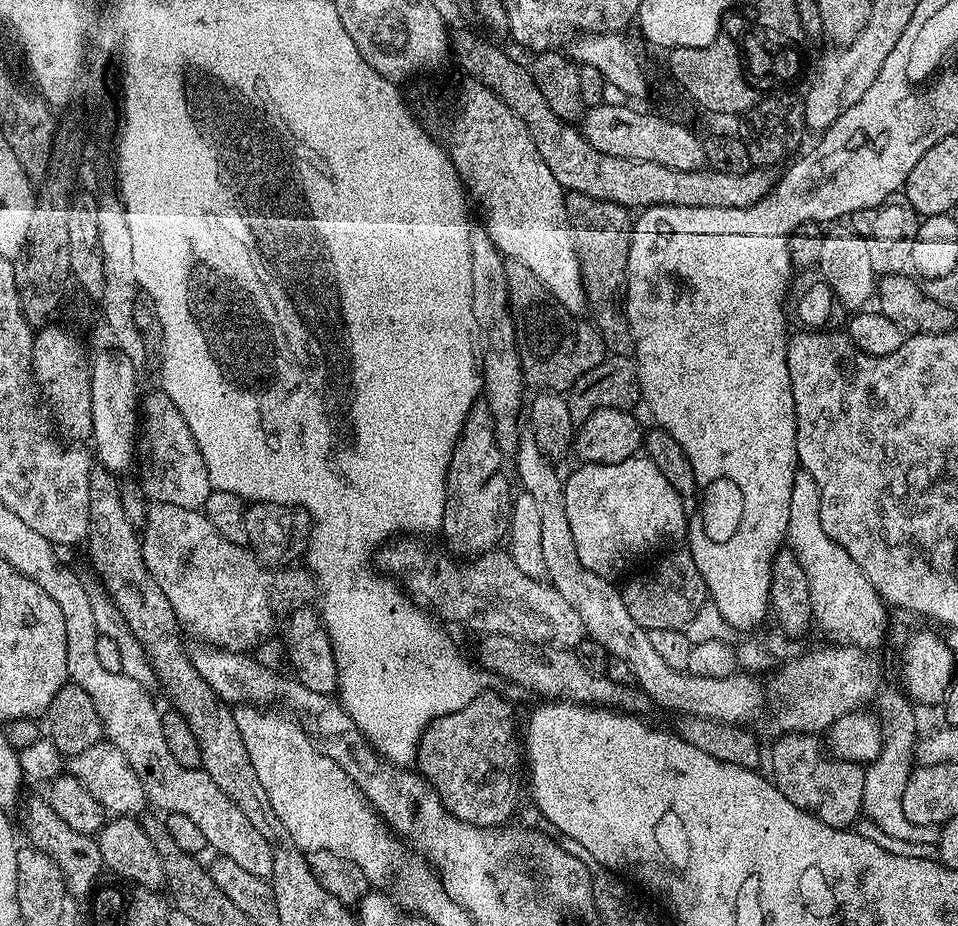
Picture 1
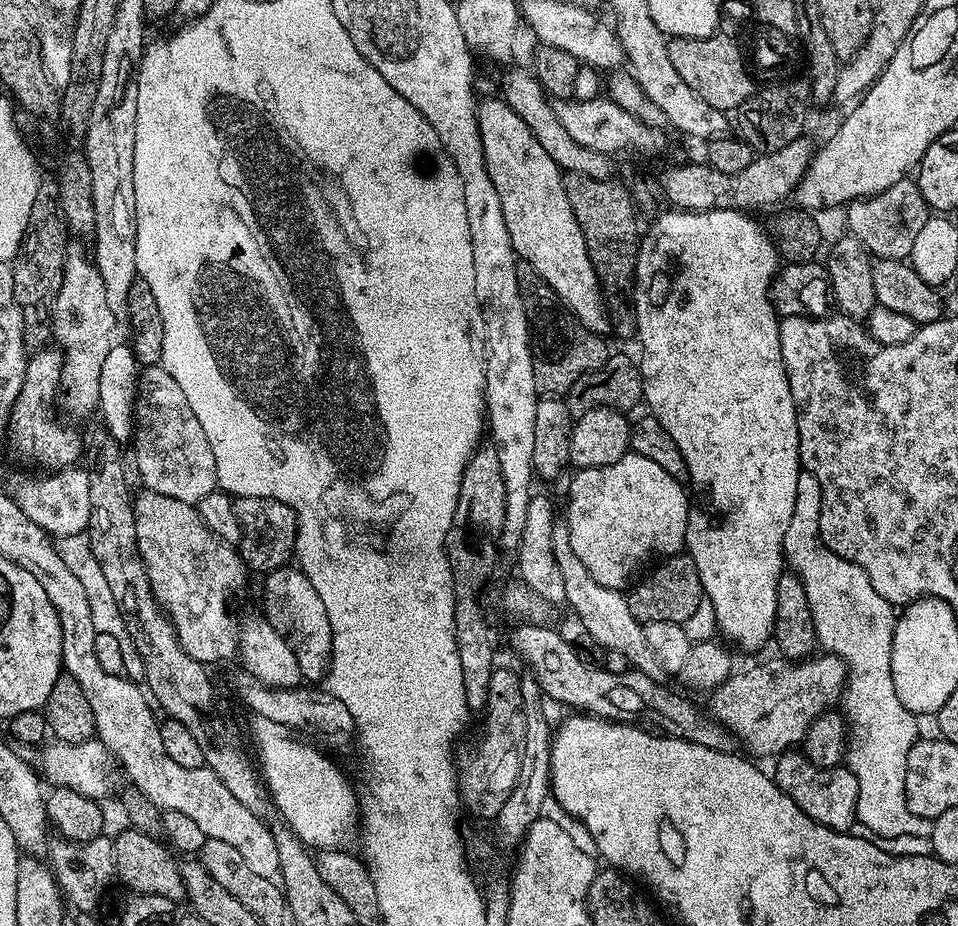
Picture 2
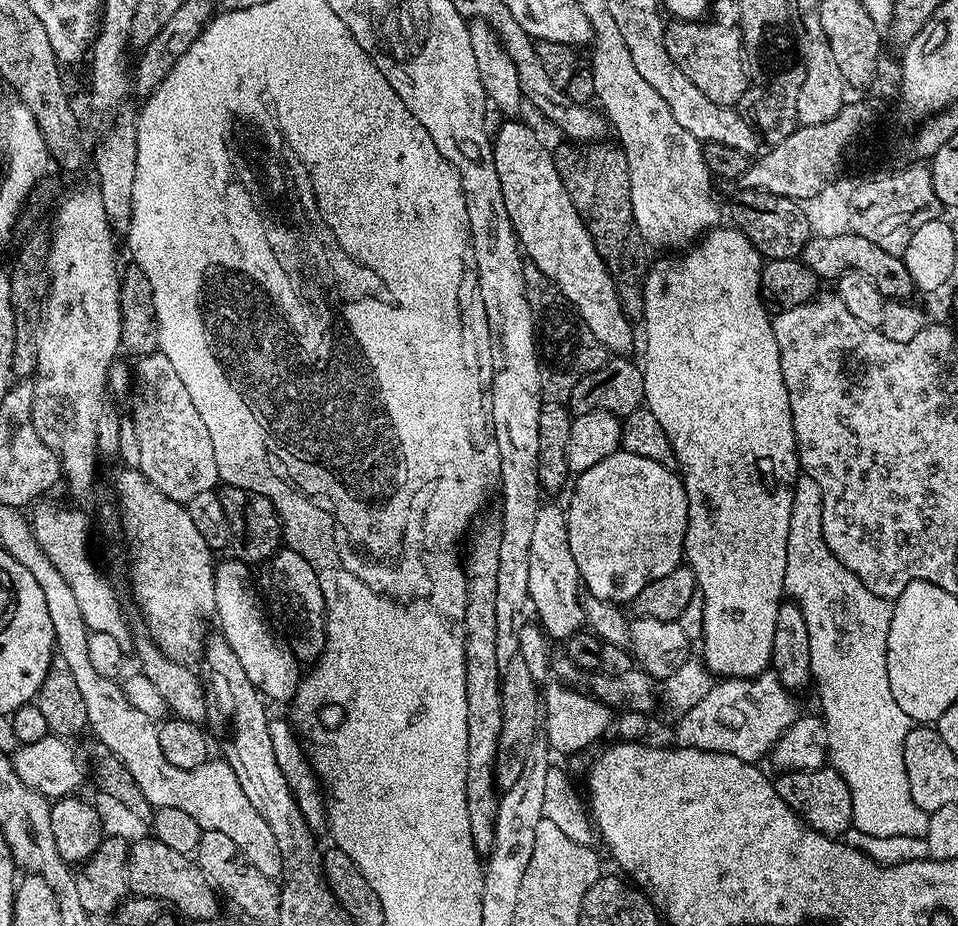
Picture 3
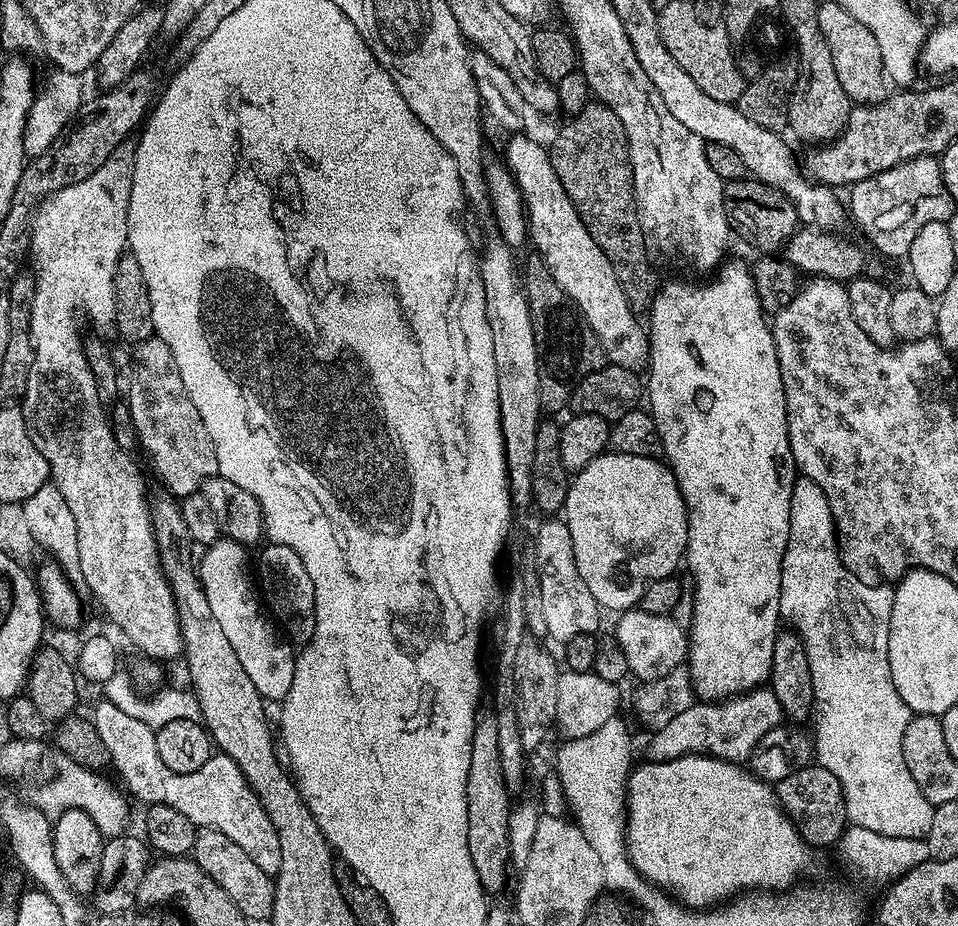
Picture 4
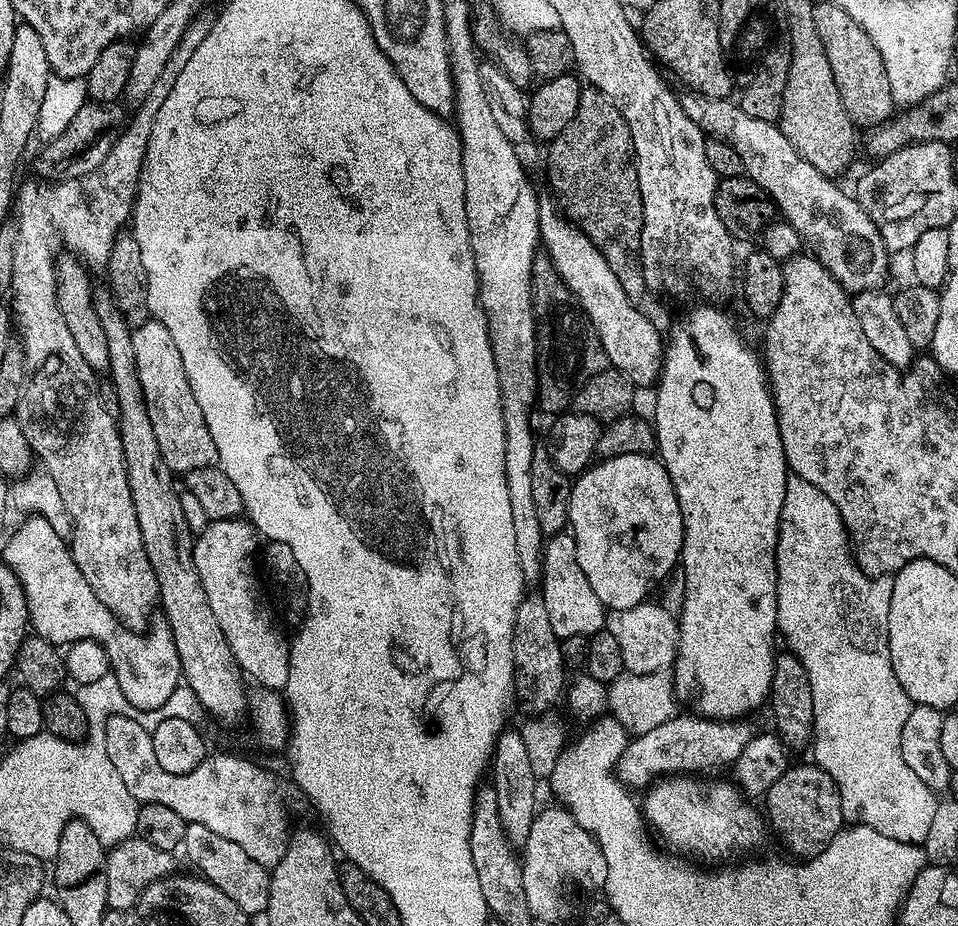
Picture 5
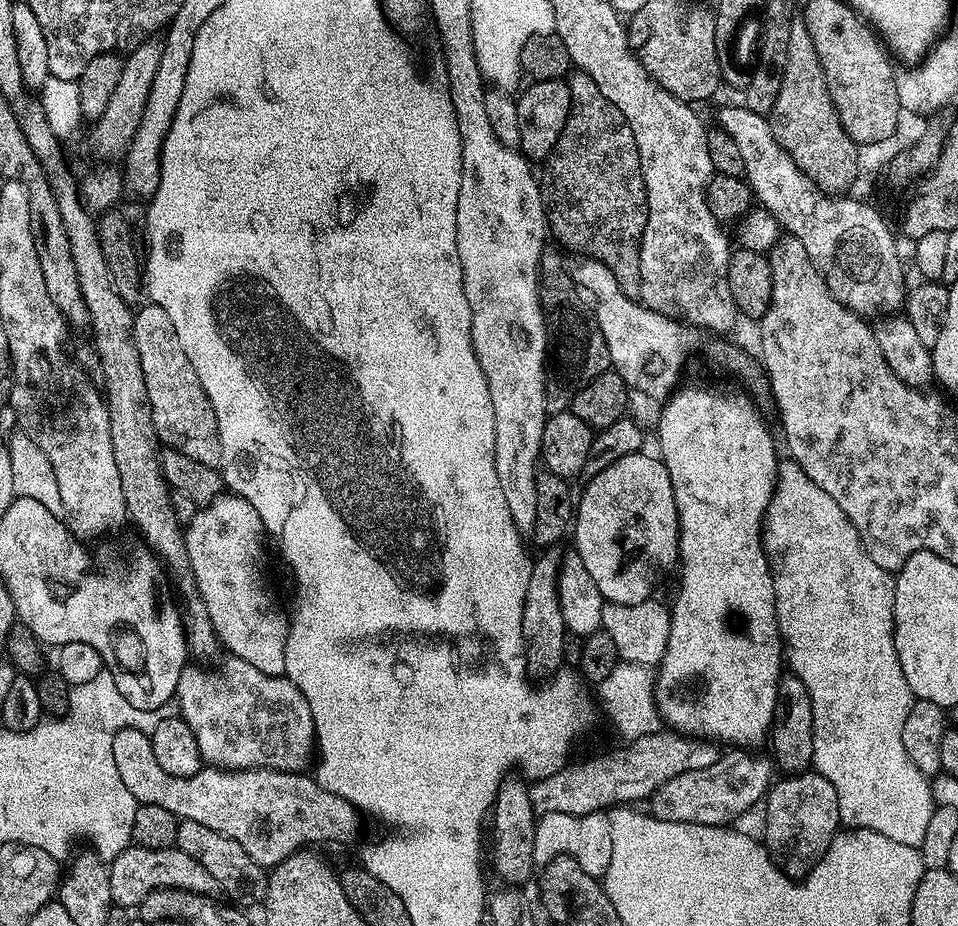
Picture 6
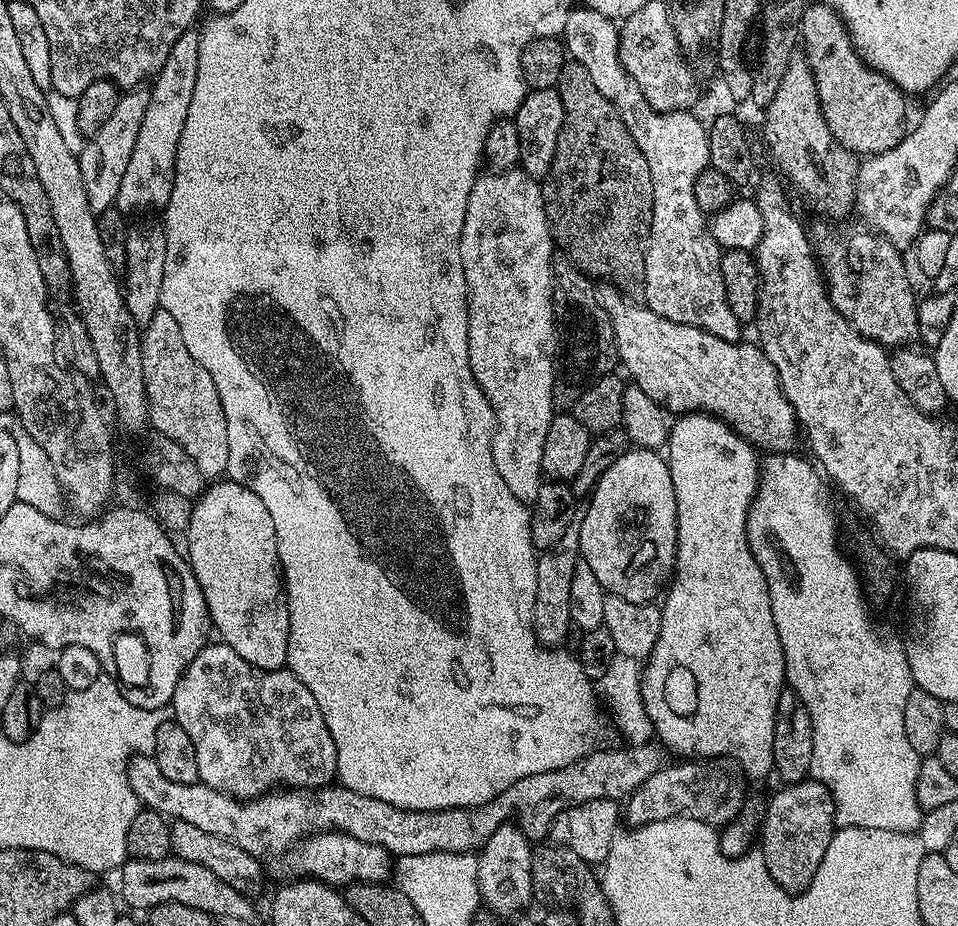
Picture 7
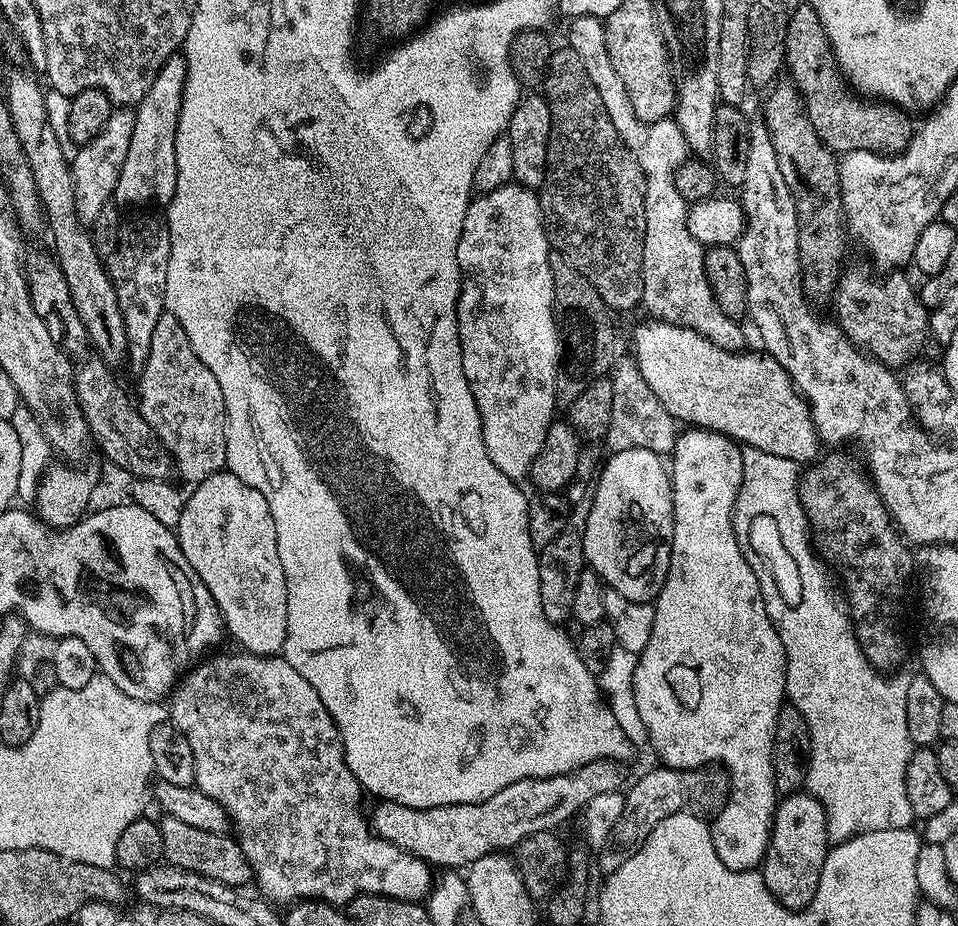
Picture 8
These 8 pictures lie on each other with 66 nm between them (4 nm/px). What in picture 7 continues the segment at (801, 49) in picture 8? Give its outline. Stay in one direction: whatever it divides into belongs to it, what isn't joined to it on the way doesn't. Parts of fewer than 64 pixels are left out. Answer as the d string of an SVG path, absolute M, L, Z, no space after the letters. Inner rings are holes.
M827 2L809 3L800 19L802 51L814 76L818 102L830 126L830 134L857 157L877 156L898 146L906 135L905 93L891 84L881 72L864 63L856 53L848 28Z

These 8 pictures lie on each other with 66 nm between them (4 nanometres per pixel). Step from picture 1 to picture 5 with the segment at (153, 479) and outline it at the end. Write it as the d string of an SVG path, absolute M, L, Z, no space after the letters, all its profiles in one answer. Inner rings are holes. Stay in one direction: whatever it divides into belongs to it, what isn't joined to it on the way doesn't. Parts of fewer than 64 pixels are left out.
M149 319L144 325L133 328L132 337L134 358L138 366L138 382L142 384L142 398L150 416L150 426L154 426L154 438L158 438L158 450L162 450L162 458L166 458L166 466L170 466L173 474L183 474L195 468L213 467L217 463L214 438L210 438L202 406L198 406L194 399L194 390L190 390L190 382L182 366L182 354L178 354L178 345L174 342L170 330L166 330L162 322Z

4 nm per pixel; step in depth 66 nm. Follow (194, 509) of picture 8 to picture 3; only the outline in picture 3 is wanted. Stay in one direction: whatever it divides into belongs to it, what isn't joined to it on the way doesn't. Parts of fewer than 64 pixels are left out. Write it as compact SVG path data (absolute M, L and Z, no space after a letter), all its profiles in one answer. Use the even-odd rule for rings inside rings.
M235 558L227 559L215 565L214 574L214 616L220 619L219 635L224 637L230 650L234 650L238 662L242 662L242 670L246 670L246 678L254 682L261 696L269 701L295 701L302 679L301 661L291 652L288 643L278 638L272 624L266 619L253 573L252 576L248 573L251 572L249 565Z

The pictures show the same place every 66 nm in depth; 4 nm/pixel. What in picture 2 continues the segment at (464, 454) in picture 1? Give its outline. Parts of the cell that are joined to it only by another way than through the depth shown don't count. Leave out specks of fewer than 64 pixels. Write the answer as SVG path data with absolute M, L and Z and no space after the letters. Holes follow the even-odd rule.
M481 446L468 459L460 483L460 497L456 503L452 528L446 541L448 561L452 567L452 583L456 585L456 649L458 662L462 662L466 702L472 710L480 710L487 705L488 687L494 671L492 655L496 652L496 636L484 617L480 591L487 586L496 568L498 541L505 518L506 486L502 478L502 466L498 466L498 454L495 447Z

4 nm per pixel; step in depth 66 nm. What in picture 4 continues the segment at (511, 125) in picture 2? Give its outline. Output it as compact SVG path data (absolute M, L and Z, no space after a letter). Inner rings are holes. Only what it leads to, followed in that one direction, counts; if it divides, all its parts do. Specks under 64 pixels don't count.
M516 134L511 137L508 149L504 152L503 163L516 180L520 196L524 199L526 209L526 236L534 247L535 255L546 262L546 266L552 272L554 282L566 290L566 294L576 304L576 309L586 318L586 322L594 330L598 342L602 346L607 363L617 364L626 370L639 373L648 367L648 354L650 351L650 336L639 324L637 313L626 302L626 294L622 294L622 286L614 274L614 266L610 266L610 258L602 254L602 246L590 238L590 230L582 222L578 210L574 210L574 202L566 194L562 182L558 182L558 174L554 174L554 166L548 157L548 148L540 145L538 141L531 140L525 134Z

